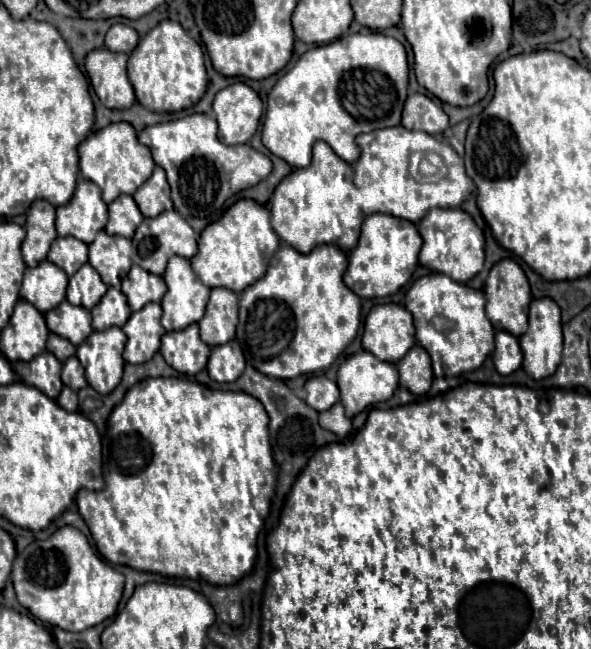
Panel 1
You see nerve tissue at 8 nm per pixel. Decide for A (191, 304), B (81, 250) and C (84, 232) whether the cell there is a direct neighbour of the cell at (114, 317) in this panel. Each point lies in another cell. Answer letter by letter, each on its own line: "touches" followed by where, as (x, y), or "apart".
A: apart
B: apart
C: apart

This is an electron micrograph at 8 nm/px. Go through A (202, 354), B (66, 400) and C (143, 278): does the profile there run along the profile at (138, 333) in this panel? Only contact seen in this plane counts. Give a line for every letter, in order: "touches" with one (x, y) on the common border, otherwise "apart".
A: touches (160, 342)
B: apart
C: touches (144, 305)

